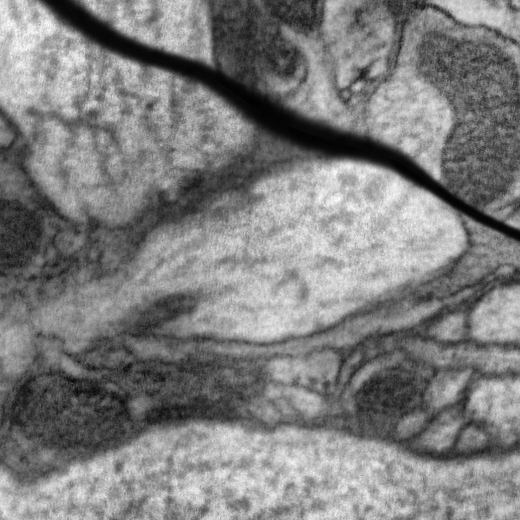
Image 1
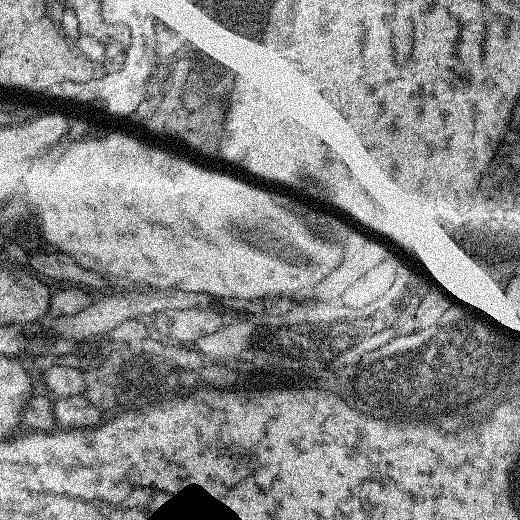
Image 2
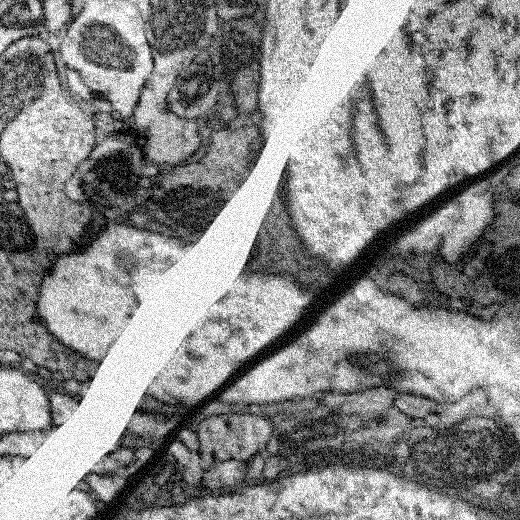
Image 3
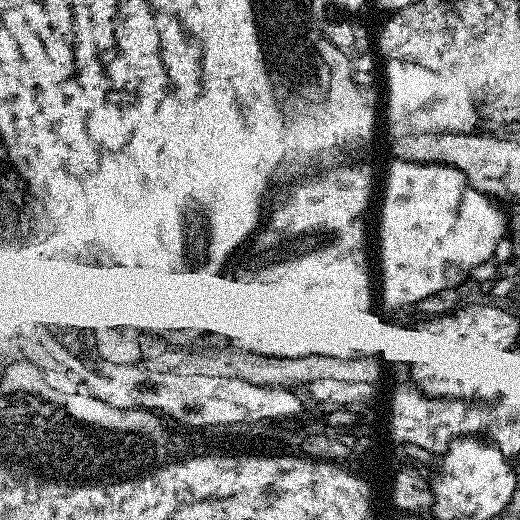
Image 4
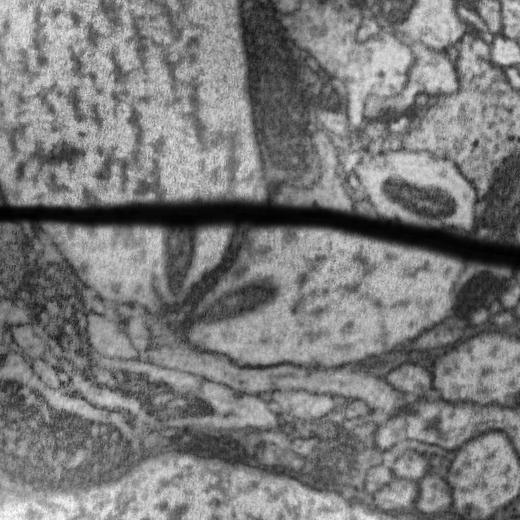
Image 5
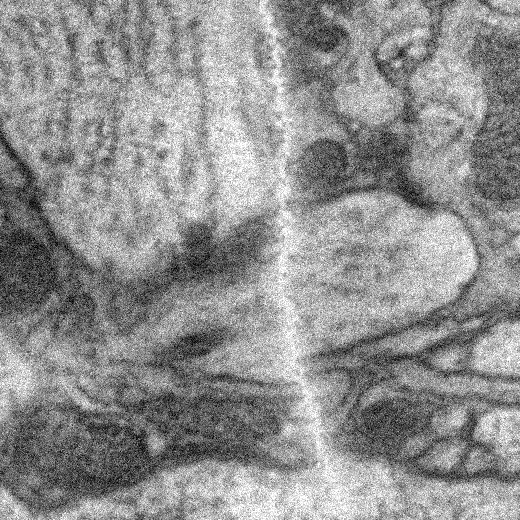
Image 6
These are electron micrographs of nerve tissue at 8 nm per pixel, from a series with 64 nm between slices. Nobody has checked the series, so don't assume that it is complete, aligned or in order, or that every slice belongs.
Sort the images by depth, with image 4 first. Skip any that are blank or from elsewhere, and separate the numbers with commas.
4, 5, 2, 6, 1, 3

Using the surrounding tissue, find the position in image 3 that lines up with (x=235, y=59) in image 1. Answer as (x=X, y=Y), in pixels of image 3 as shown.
(x=237, y=83)

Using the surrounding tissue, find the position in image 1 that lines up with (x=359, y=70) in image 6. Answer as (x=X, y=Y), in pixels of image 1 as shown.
(x=318, y=97)

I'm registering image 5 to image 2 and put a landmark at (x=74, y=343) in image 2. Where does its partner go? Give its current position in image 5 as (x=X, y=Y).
(x=410, y=422)

